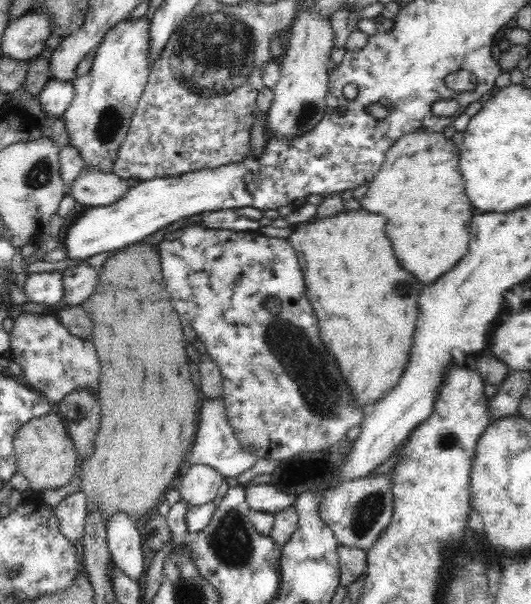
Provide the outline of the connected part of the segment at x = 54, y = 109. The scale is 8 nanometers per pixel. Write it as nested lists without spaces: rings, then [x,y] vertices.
[[[50,79],[40,92],[39,100],[42,108],[40,115],[50,118],[61,118],[70,106],[75,94],[75,84],[62,82],[58,79]]]

